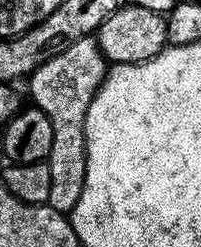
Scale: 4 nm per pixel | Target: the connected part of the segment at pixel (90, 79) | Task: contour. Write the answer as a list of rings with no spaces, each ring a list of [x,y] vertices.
[[[90,36],[78,39],[78,43],[70,43],[66,51],[46,59],[46,63],[42,63],[30,75],[35,108],[43,111],[54,127],[54,143],[50,143],[50,155],[47,159],[50,167],[50,199],[46,203],[65,215],[71,214],[74,203],[78,203],[78,195],[82,195],[86,179],[86,111],[94,95],[100,90],[109,68],[100,44],[95,36]]]

